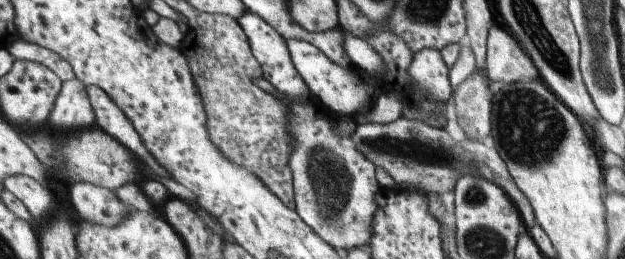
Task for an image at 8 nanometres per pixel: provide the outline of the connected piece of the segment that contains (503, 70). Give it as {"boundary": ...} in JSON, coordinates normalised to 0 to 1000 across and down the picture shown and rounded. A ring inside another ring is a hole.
{"boundary":[[[787,93],[782,104],[778,139],[778,201],[776,201],[776,270],[778,293],[789,317],[805,317],[811,324],[824,324],[830,313],[848,313],[862,305],[862,286],[856,263],[853,239],[846,224],[830,174],[827,154],[798,100]]]}

